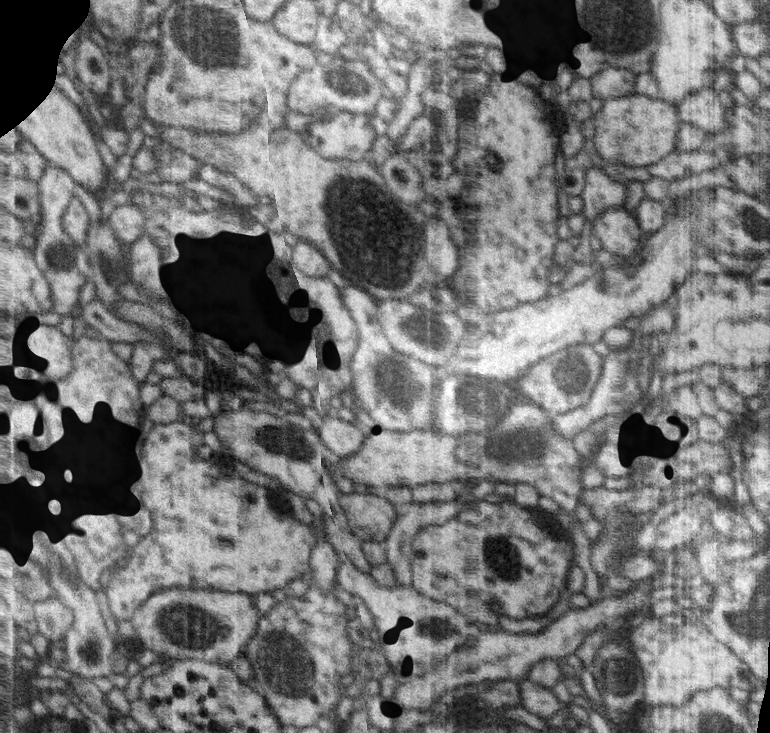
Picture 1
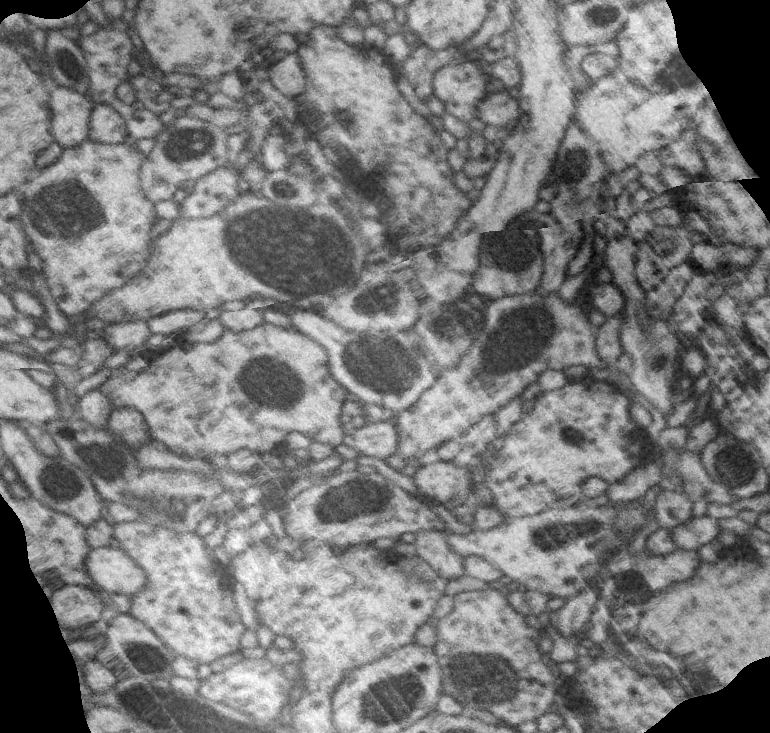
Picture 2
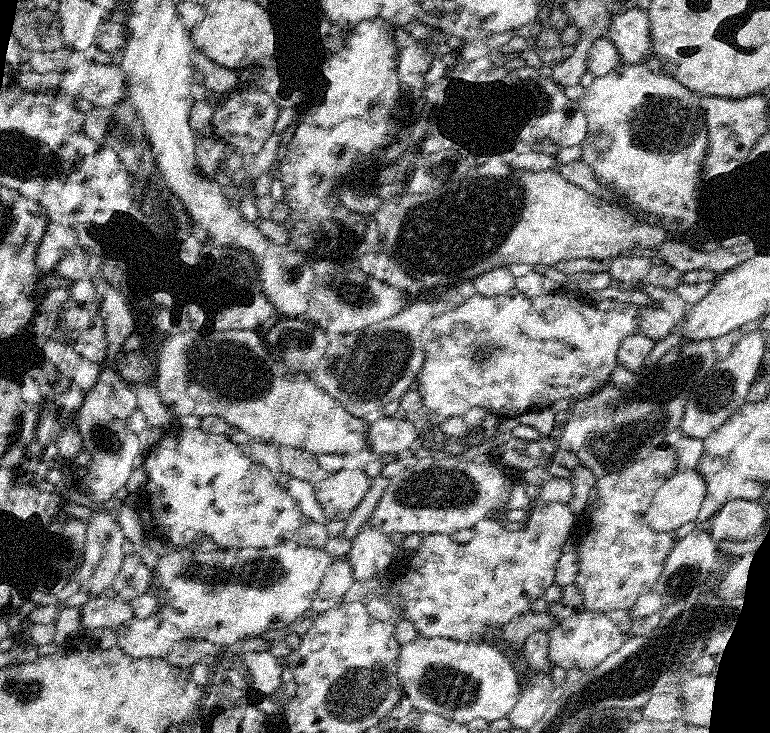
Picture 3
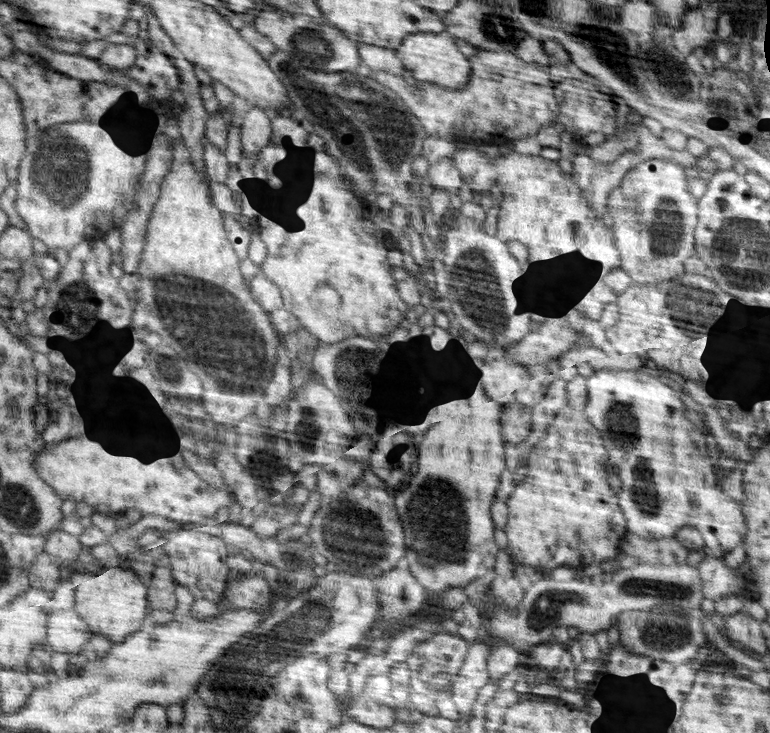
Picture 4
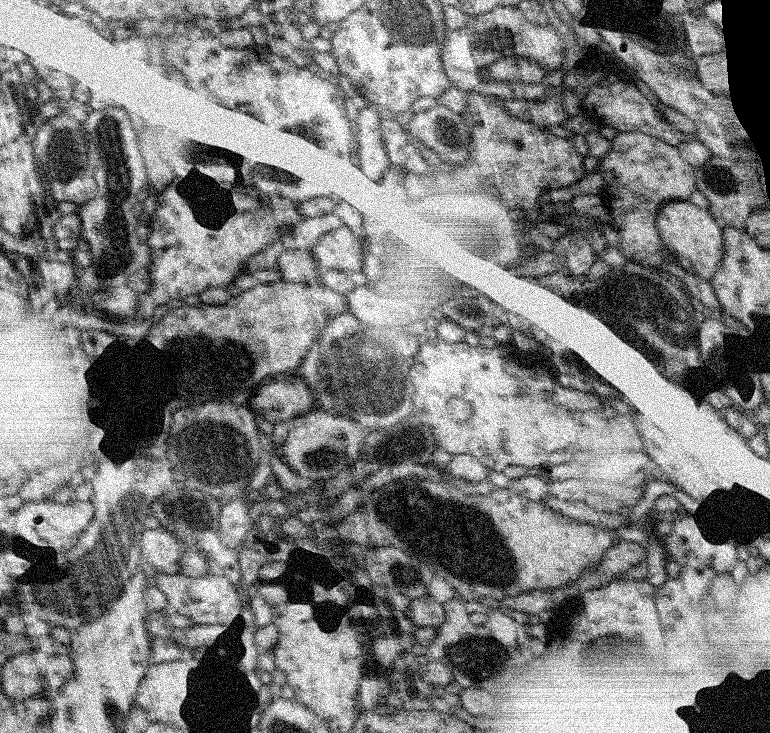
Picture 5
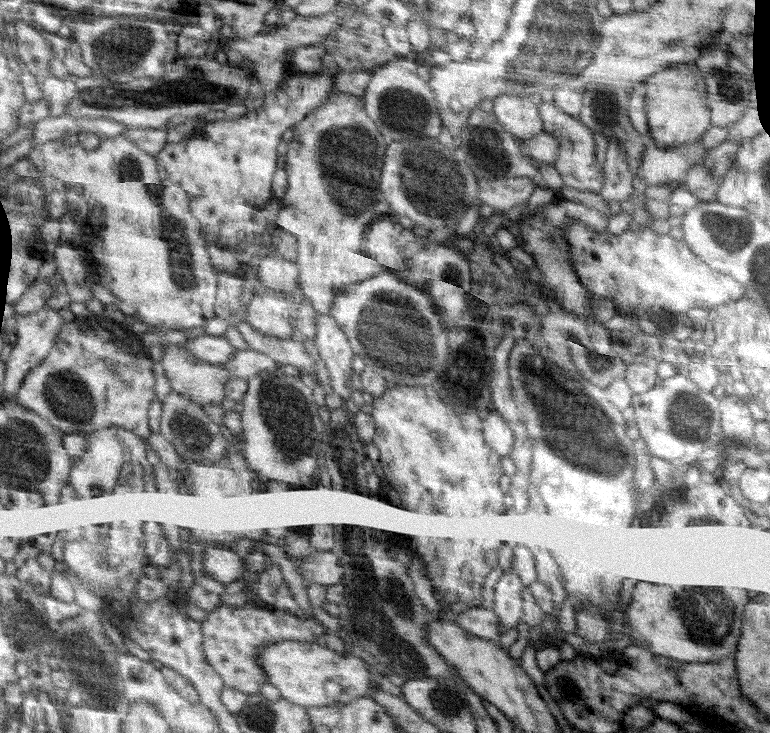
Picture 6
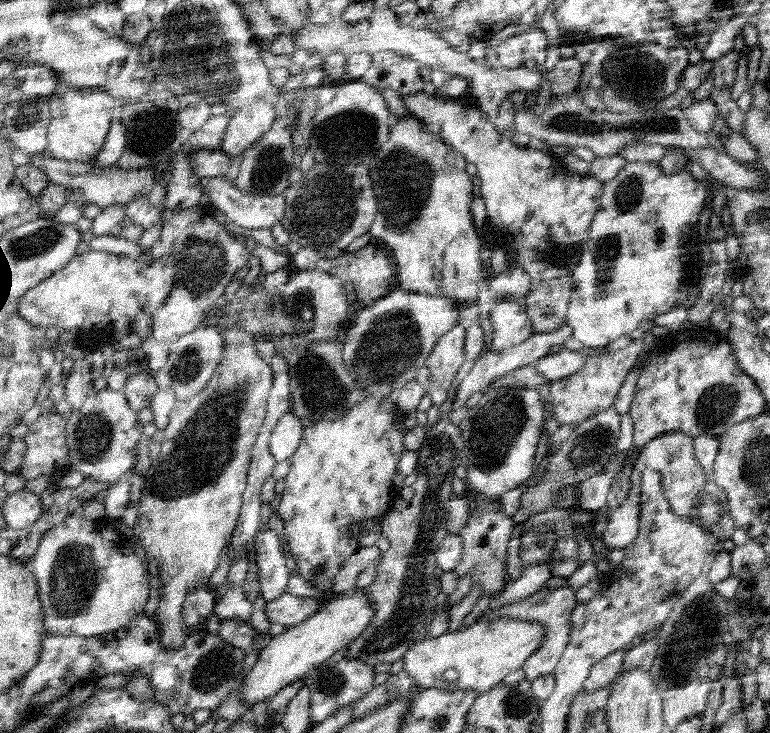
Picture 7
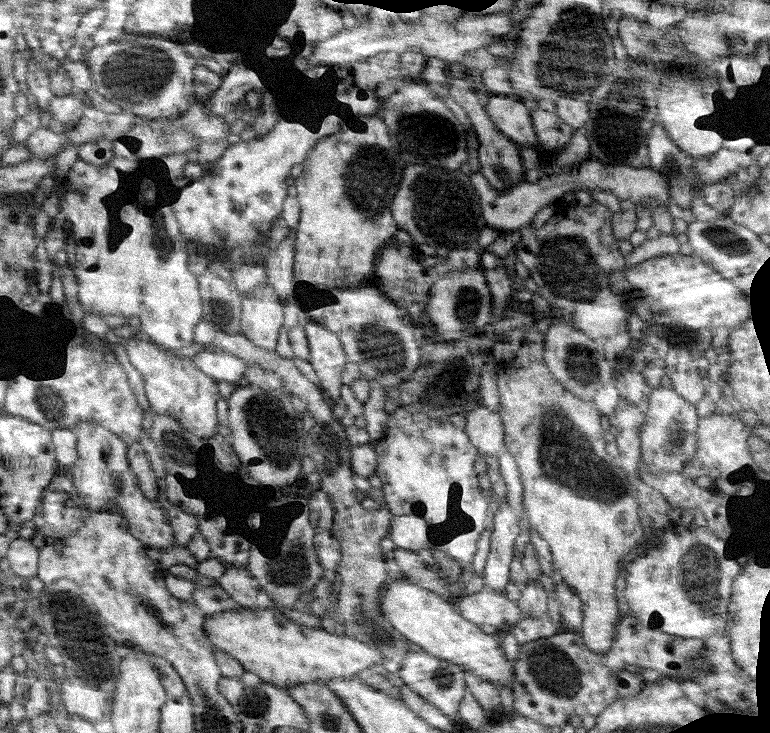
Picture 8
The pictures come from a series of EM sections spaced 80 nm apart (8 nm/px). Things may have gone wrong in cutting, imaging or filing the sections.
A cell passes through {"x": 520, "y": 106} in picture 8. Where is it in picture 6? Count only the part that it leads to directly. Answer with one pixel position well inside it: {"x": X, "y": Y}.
{"x": 519, "y": 115}

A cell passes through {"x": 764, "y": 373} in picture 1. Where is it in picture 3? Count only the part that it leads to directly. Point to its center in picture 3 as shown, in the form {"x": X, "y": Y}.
{"x": 57, "y": 240}

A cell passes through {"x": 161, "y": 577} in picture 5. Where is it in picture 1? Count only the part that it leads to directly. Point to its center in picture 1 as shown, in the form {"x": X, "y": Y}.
{"x": 600, "y": 194}

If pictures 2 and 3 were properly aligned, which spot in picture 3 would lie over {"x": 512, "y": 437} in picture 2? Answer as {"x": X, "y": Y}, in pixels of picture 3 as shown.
{"x": 268, "y": 468}

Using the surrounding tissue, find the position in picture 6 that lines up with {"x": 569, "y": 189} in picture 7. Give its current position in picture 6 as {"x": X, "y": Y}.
{"x": 188, "y": 161}

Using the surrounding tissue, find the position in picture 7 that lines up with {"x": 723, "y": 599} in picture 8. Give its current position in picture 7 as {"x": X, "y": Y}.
{"x": 46, "y": 599}

